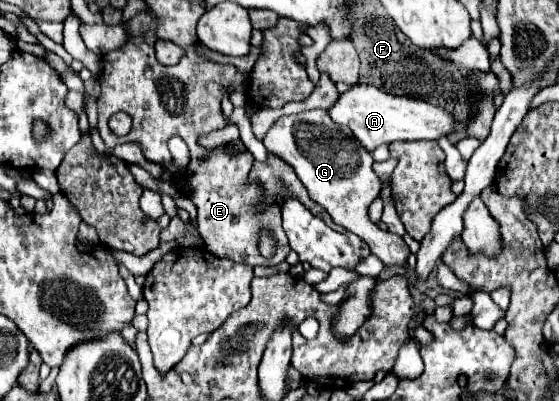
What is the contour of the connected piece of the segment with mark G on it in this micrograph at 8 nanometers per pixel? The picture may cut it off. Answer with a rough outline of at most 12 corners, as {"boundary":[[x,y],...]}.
{"boundary":[[326,110],[278,118],[262,142],[386,266],[406,242],[368,218],[372,154]]}

